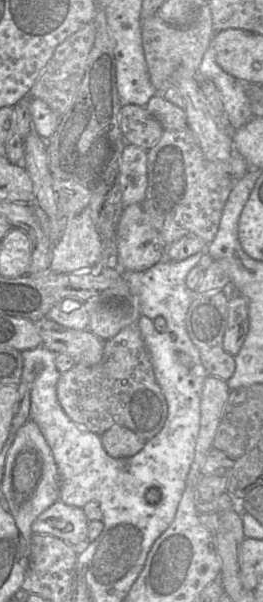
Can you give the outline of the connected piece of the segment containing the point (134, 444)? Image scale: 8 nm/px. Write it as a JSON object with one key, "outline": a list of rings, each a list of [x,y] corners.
{"outline":[[[115,425],[101,435],[102,445],[109,456],[130,458],[140,452],[146,441],[132,430]]]}

